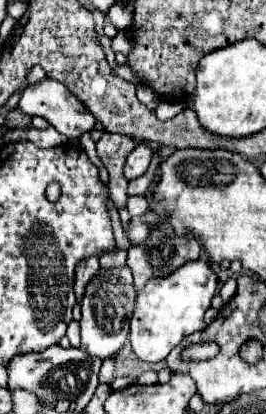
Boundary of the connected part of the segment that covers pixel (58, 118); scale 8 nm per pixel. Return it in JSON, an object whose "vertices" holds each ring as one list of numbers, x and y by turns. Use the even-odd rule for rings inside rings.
{"vertices":[[44,79,40,83,26,85,20,91,18,109,26,115,40,115,40,117,45,118,59,133,66,135,68,140,78,139,82,133,92,131,96,125,94,115,90,115,90,111,78,100,78,97,72,95,66,85,62,85,56,79]]}

